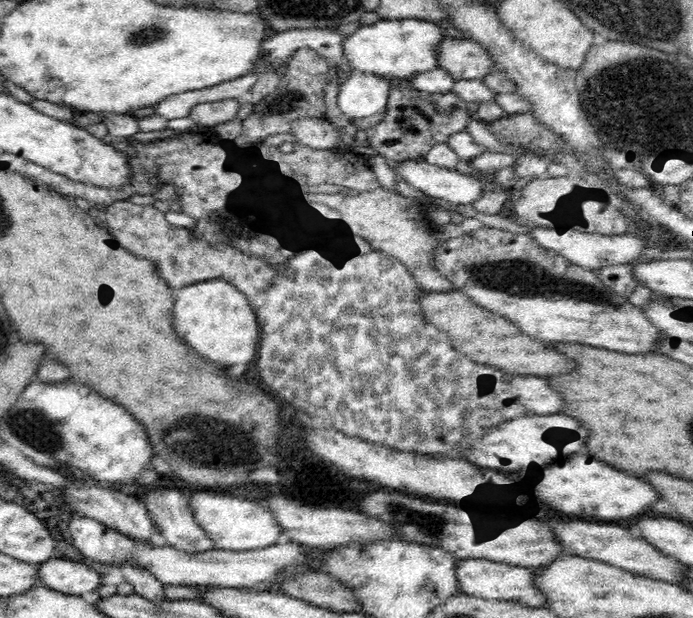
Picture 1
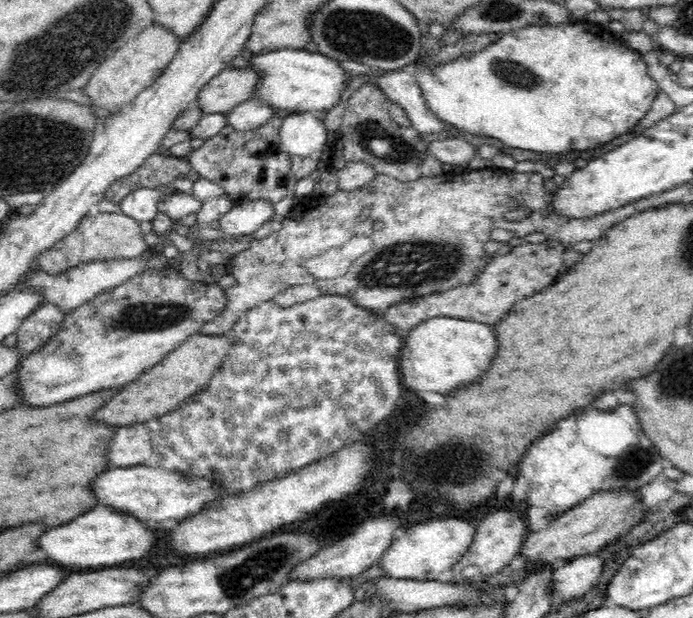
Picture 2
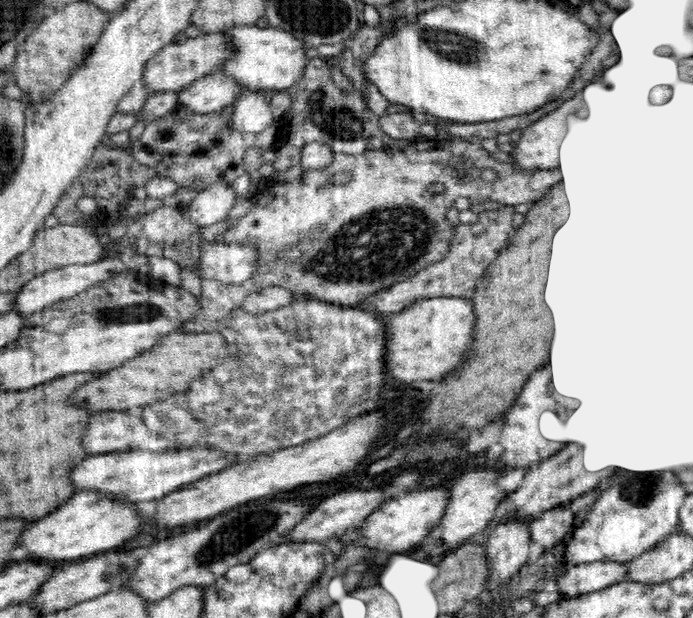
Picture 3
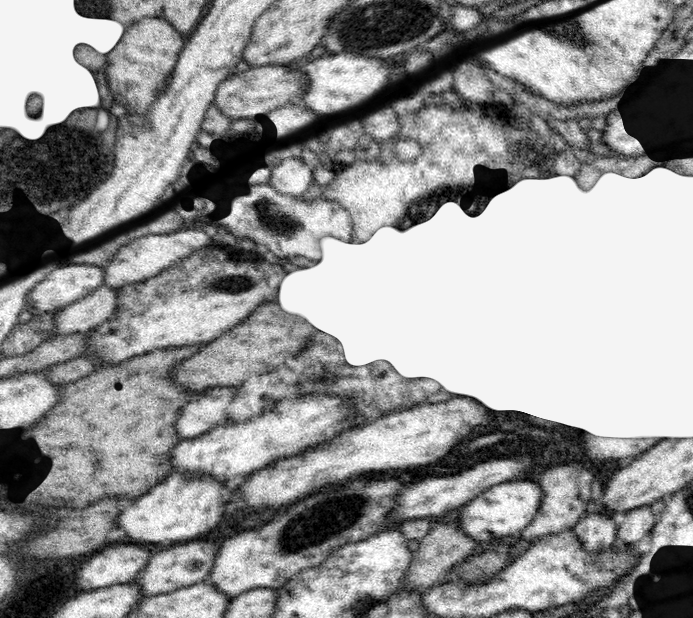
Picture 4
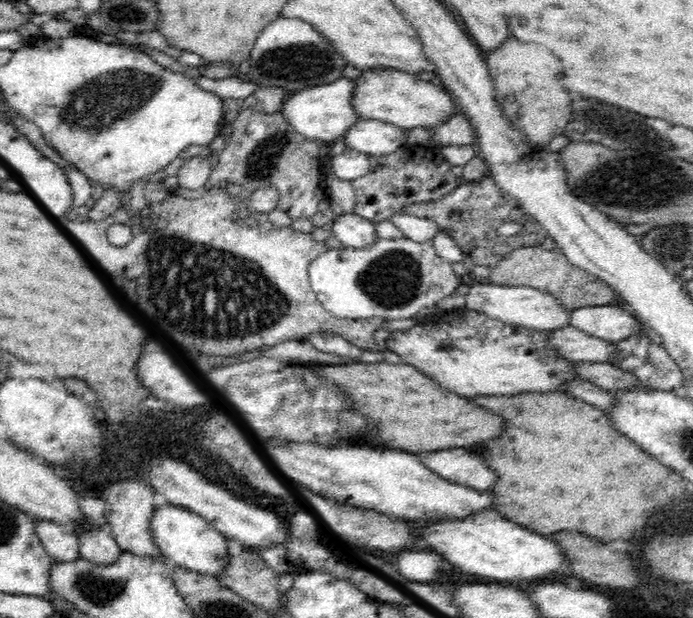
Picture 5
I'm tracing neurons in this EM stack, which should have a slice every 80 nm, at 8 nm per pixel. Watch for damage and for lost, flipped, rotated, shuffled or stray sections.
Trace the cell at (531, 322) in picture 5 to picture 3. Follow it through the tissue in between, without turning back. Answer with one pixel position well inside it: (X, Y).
(59, 285)

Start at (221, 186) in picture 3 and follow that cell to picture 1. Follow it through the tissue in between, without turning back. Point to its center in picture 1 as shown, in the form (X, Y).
(452, 186)

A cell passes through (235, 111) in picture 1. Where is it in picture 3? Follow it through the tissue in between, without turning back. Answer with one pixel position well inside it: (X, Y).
(401, 126)

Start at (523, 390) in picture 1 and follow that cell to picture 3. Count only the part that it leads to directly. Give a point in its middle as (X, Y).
(110, 433)

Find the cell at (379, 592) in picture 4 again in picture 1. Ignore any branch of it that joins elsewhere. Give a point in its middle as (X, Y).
(401, 582)

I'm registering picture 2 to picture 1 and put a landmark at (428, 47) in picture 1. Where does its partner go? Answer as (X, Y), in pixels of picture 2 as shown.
(243, 77)

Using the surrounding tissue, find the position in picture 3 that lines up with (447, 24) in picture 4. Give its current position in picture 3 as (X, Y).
(363, 28)

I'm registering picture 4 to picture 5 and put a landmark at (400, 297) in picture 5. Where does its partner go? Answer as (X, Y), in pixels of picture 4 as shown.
(276, 237)

